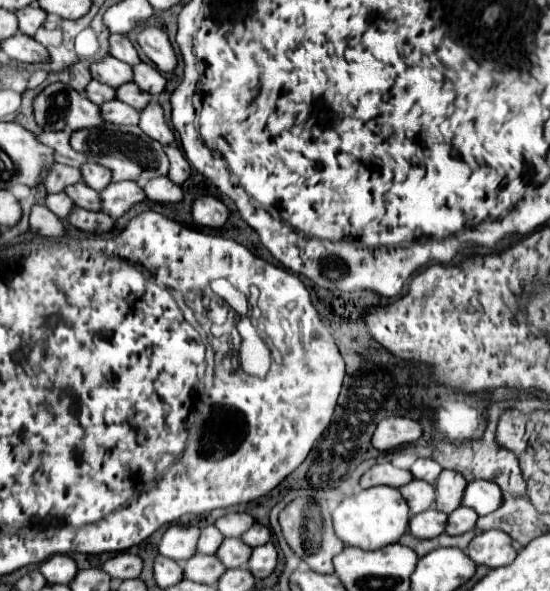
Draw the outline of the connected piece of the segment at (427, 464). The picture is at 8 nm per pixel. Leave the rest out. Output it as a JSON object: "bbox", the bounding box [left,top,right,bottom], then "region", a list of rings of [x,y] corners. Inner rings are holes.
{"bbox":[411,458,441,484],"region":[[[419,458],[413,466],[411,466],[411,474],[419,480],[425,480],[429,484],[435,484],[437,476],[441,474],[441,466],[435,462],[435,460],[429,460],[429,458]]]}

